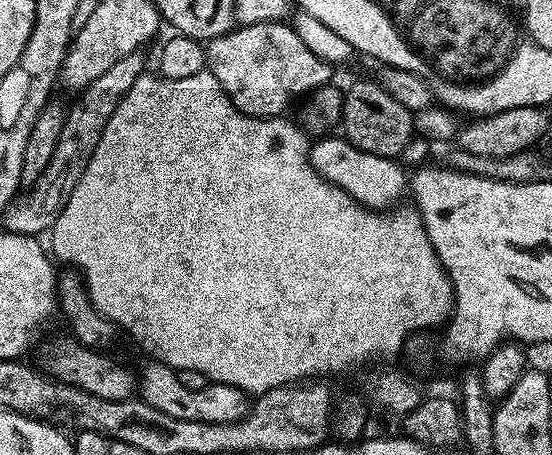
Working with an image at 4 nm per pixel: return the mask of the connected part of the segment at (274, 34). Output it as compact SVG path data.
M284 21L260 22L226 29L205 46L207 69L244 114L253 118L271 118L286 113L292 98L300 99L311 90L330 85L334 67L324 62Z

